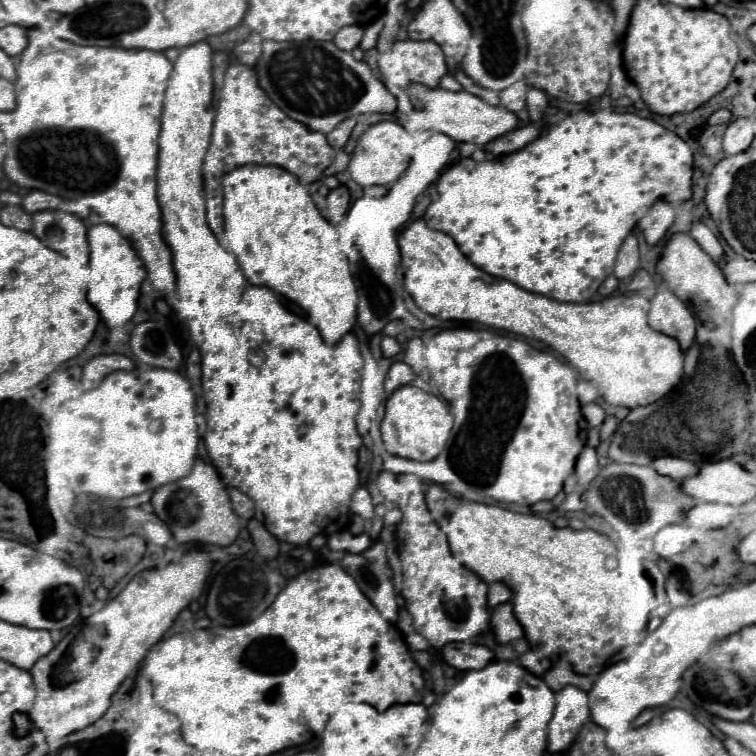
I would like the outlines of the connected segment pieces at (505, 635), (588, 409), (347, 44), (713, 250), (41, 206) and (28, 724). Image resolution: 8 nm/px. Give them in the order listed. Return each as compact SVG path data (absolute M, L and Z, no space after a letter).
M509 602L499 604L491 610L491 628L499 644L509 644L513 640L523 638L523 628L519 626L517 618L513 616L513 608Z
M587 404L581 410L583 410L583 416L589 422L589 426L593 426L593 428L601 426L601 422L605 418L605 412L603 412L603 408L599 404Z
M343 26L337 34L335 34L335 44L341 48L341 50L353 50L359 46L363 38L363 28L361 26Z
M695 222L693 228L691 228L691 236L693 240L713 258L713 260L721 260L725 258L725 252L723 252L723 246L719 242L719 238L701 222Z
M29 191L23 197L22 208L28 213L42 210L54 210L61 202L61 198L45 191Z
M15 714L13 716L13 722L15 722L15 730L17 730L17 734L27 734L27 732L31 732L31 730L35 730L35 724L25 716L25 714Z

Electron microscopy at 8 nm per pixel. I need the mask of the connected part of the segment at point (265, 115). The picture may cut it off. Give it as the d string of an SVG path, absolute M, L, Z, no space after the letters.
M231 64L225 72L225 82L219 96L211 146L203 162L205 182L205 206L207 222L215 234L223 224L223 176L245 164L273 164L295 174L301 184L317 182L323 170L333 162L335 150L329 146L325 134L307 130L301 122L295 122L267 98L265 90L257 82L253 66Z

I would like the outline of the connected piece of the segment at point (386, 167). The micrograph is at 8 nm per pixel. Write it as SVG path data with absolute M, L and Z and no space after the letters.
M391 120L377 122L359 136L345 172L361 188L367 188L373 184L387 186L387 184L395 182L407 170L407 166L411 162L411 144L413 144L411 136L405 132L405 128L401 124L391 122Z

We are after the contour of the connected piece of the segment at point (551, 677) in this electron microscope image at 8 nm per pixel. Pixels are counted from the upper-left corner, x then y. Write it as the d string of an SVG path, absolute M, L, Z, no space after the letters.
M553 666L545 672L543 680L547 682L547 686L551 686L551 690L559 692L565 686L577 686L581 690L589 690L591 688L591 678L575 674L571 668L563 668L563 666Z

